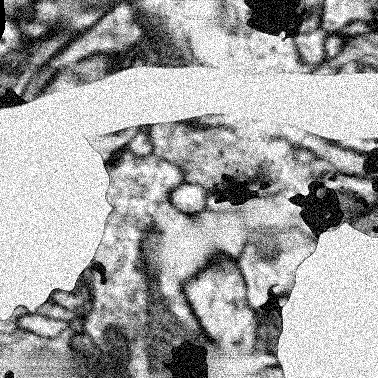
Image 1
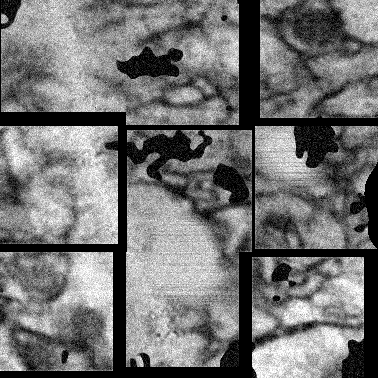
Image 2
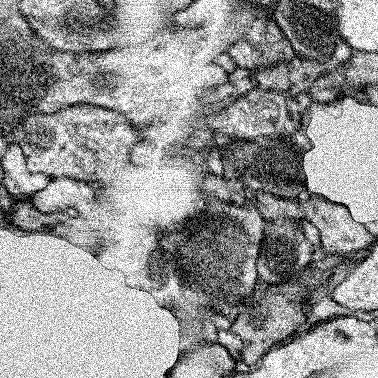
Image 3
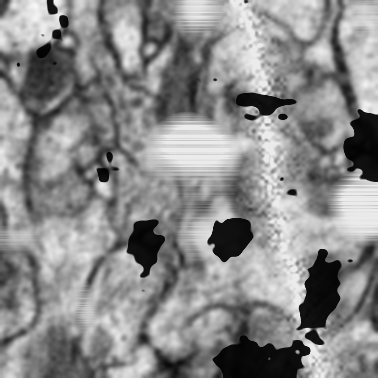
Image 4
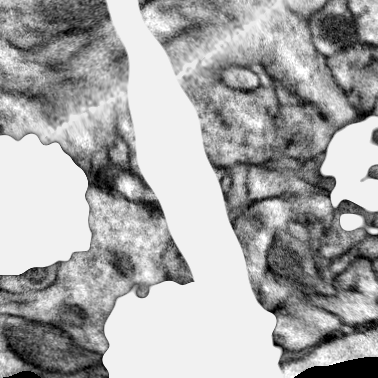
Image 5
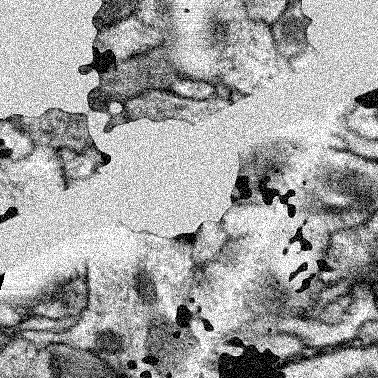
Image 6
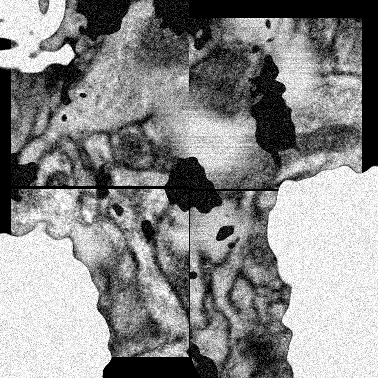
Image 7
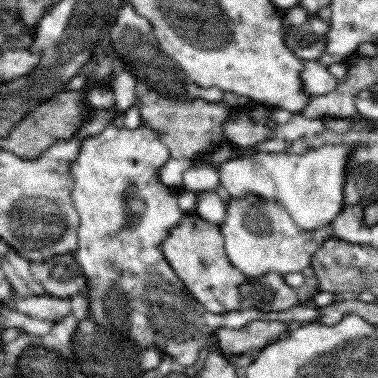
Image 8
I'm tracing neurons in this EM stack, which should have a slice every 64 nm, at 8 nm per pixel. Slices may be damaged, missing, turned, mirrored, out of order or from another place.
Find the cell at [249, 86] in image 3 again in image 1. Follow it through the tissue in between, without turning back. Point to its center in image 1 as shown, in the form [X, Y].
[220, 160]

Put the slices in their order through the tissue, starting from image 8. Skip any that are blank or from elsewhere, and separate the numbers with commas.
8, 1, 7, 6, 5, 2, 4, 3

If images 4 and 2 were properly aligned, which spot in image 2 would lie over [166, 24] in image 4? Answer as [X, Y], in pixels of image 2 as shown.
[356, 147]

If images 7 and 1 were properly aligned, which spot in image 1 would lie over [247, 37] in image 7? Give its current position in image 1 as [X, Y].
[54, 343]

